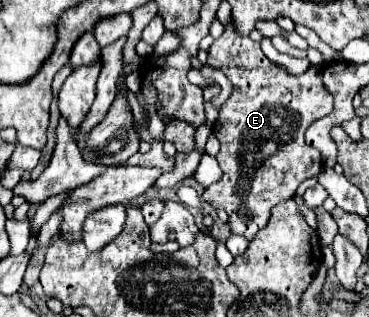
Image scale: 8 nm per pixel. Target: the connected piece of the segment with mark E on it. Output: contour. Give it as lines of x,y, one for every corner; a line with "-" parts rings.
227,25
223,35
213,41
207,63
227,75
233,91
213,125
213,133
221,141
217,161
223,177
205,189
203,199
227,211
233,235
251,241
267,225
273,205
295,197
297,187
321,171
319,151
305,143
305,131
313,121
331,113
333,97
323,87
321,65
311,65
305,75
293,77
271,63
259,43
239,37
233,25

